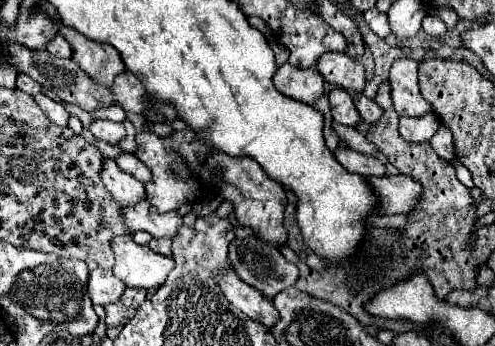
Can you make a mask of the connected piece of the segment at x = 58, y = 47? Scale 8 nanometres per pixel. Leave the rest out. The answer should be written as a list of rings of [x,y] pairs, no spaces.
[[[59,33],[49,41],[47,51],[49,51],[53,57],[71,57],[71,47],[69,47],[69,43],[65,41],[65,37],[59,35]]]

